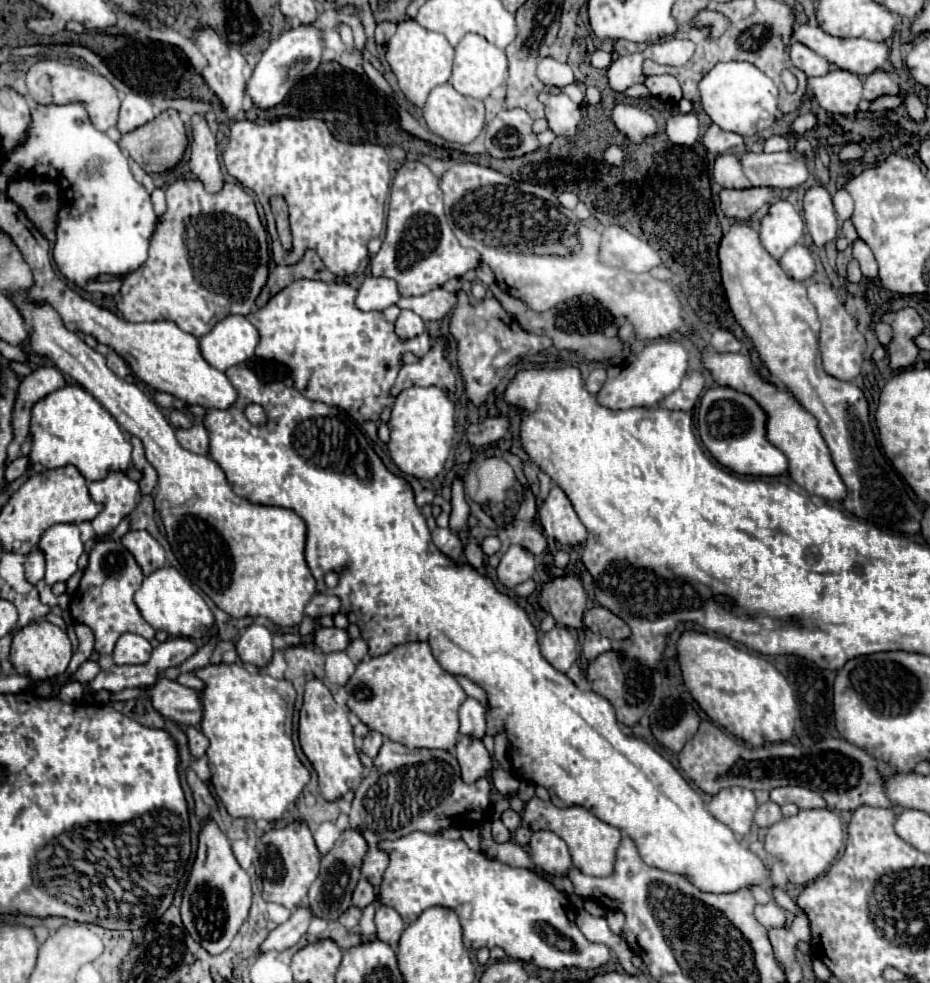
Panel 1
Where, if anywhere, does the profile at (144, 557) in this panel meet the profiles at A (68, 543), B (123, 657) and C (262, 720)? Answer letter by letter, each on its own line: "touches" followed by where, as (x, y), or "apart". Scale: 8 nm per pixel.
A: apart
B: apart
C: apart

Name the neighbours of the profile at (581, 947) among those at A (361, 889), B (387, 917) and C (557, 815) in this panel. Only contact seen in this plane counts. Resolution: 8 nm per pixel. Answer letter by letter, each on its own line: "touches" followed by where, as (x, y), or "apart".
A: touches (371, 902)
B: touches (391, 908)
C: apart

